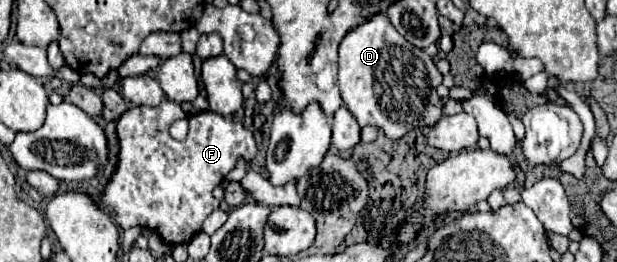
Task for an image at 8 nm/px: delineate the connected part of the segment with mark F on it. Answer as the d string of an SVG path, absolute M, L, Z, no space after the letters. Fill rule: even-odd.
M169 99L157 107L143 107L143 105L129 107L117 121L117 139L119 139L117 167L103 187L101 201L107 209L115 213L115 223L121 229L129 229L135 225L147 227L151 231L157 231L167 245L189 243L193 235L201 231L201 225L207 219L207 215L219 209L219 201L213 197L213 189L235 167L239 157L251 161L257 155L253 133L247 131L241 123L227 121L225 117L213 111L185 115L183 109ZM183 117L187 117L189 121L189 133L183 141L175 141L169 135L169 125Z

